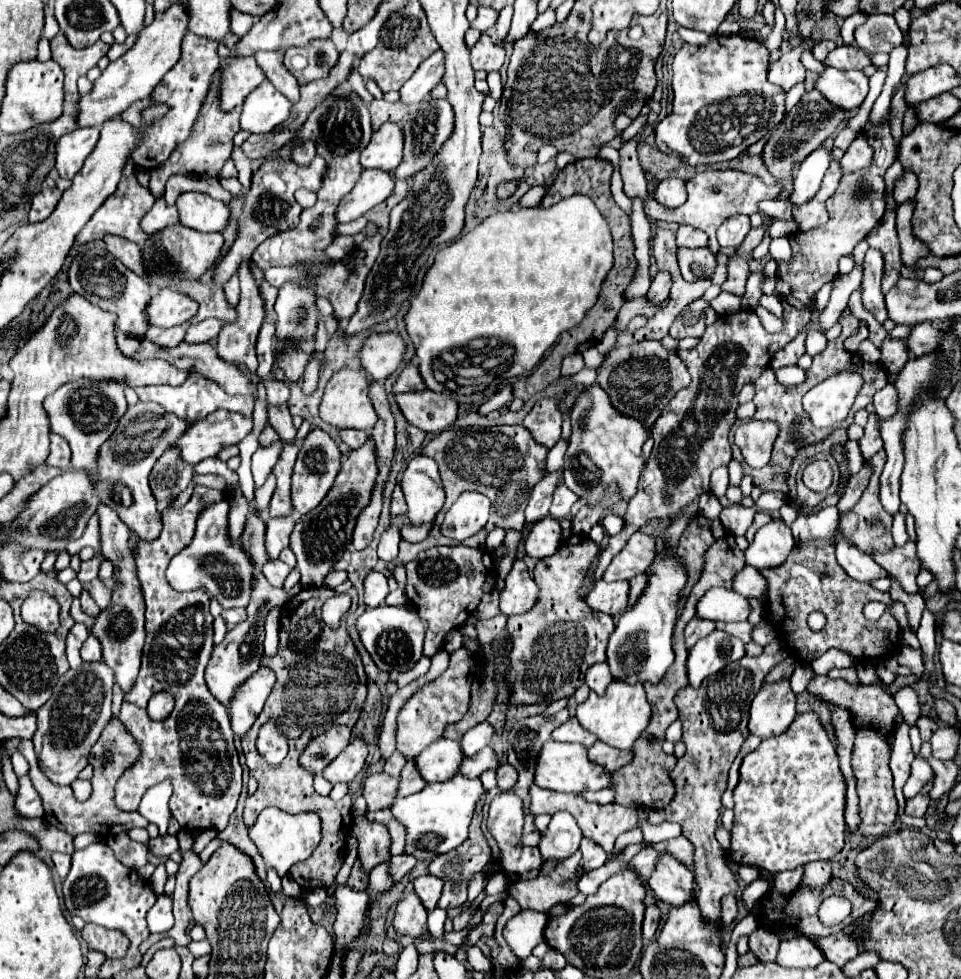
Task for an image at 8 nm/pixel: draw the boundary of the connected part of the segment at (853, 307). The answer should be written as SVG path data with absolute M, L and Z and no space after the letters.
M858 288L855 290L849 299L849 310L853 316L857 316L857 318L861 318L861 320L865 320L867 324L873 324L875 322L875 318L873 318L873 314L870 311L865 309L861 301L861 290Z

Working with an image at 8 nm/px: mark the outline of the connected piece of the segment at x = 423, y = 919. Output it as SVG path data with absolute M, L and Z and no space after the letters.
M411 892L405 900L397 904L393 928L397 934L411 936L411 938L425 938L429 936L427 930L427 910L423 908L421 900L415 892Z

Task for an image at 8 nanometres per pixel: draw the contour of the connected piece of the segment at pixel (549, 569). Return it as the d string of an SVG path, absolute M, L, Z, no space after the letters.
M571 534L561 548L557 550L557 556L549 556L545 560L539 560L535 566L535 582L539 584L539 602L533 610L521 616L509 616L507 618L507 642L509 652L505 658L505 664L509 668L505 676L505 684L509 688L509 706L523 706L523 704L551 704L559 698L569 698L577 688L585 682L585 672L597 662L607 660L607 642L613 634L615 620L609 614L591 610L583 598L583 586L587 572L595 564L597 556L601 552L601 546L595 544L585 534Z

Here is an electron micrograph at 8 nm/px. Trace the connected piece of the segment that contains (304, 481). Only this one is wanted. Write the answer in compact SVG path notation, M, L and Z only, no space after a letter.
M313 428L301 444L297 464L293 470L293 486L291 486L293 508L299 514L307 514L309 510L313 510L325 498L329 488L333 486L339 470L341 470L341 450L339 450L337 442L325 430Z

